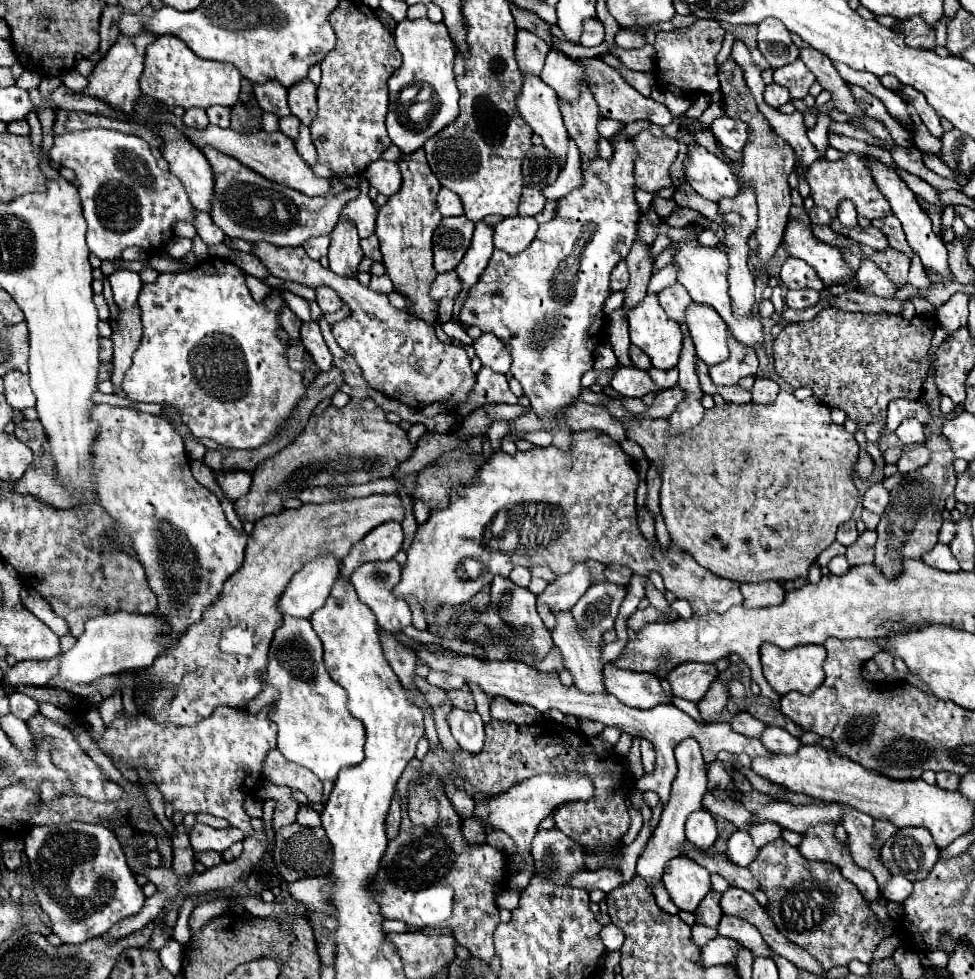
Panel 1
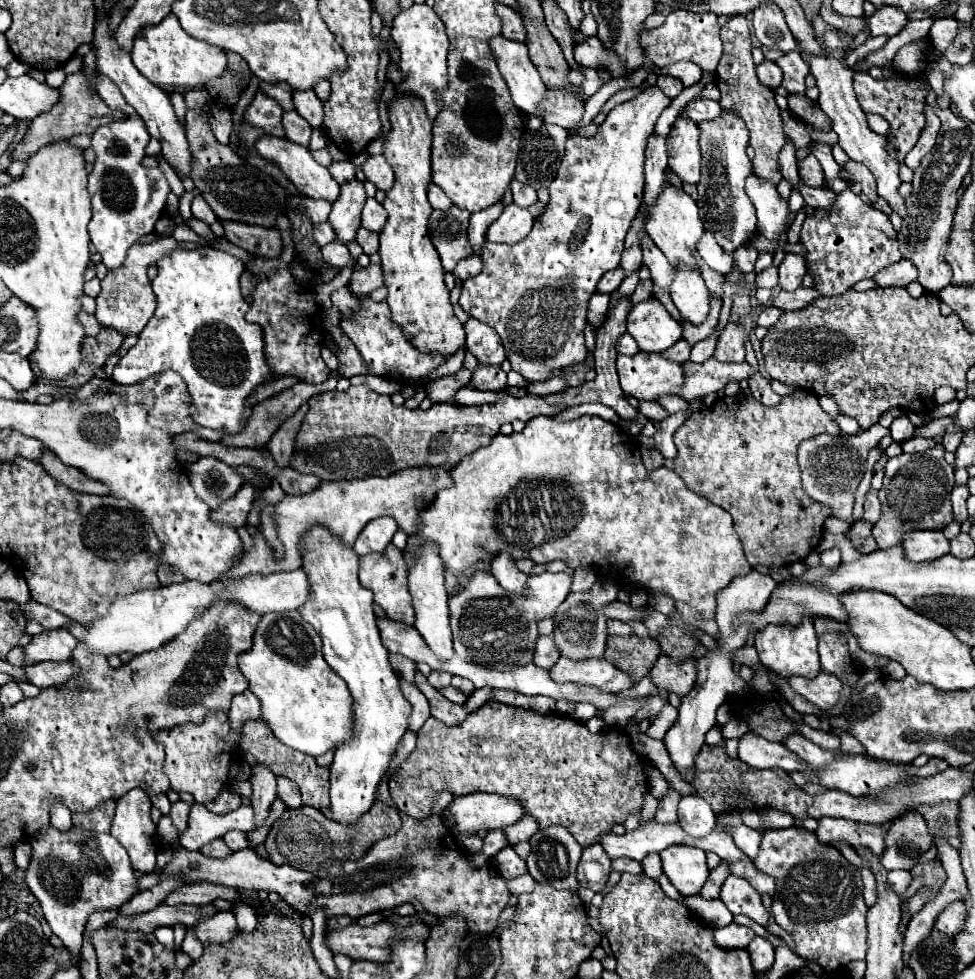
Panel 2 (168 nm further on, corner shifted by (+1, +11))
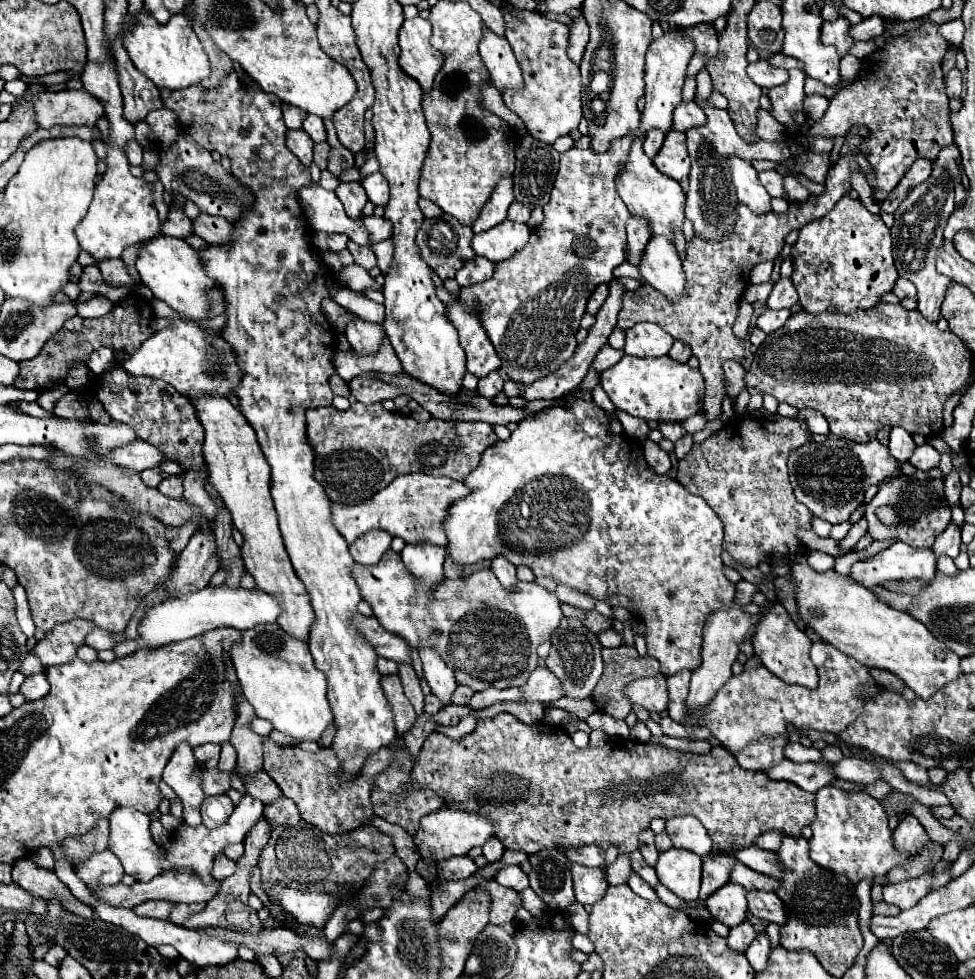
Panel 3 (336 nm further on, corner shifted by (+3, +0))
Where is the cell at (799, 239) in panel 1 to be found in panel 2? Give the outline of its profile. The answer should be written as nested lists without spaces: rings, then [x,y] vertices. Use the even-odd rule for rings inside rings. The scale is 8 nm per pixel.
[[[755,175],[747,179],[747,195],[757,209],[757,233],[765,235],[769,241],[779,241],[789,231],[791,207],[777,191],[775,185],[759,181]]]

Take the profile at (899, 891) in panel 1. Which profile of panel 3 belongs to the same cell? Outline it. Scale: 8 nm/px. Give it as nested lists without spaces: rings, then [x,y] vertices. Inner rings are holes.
[[[925,872],[919,878],[913,880],[905,880],[901,884],[891,884],[891,886],[883,886],[883,896],[887,904],[895,904],[901,910],[913,908],[925,894],[931,892],[931,872]]]

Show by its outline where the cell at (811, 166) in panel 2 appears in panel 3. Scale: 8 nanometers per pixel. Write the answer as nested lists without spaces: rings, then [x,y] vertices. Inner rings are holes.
[[[785,176],[783,178],[783,186],[785,186],[785,198],[789,202],[801,202],[801,200],[809,198],[807,188],[803,188],[793,176]]]

